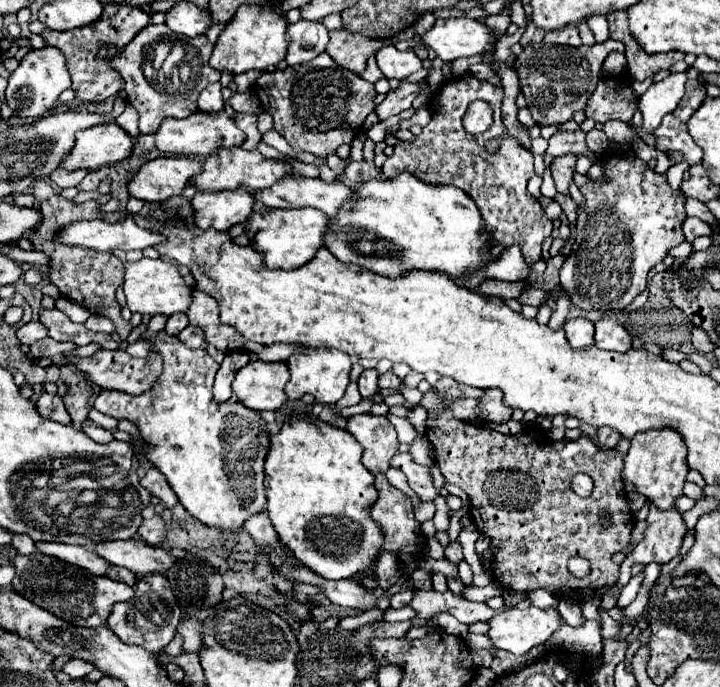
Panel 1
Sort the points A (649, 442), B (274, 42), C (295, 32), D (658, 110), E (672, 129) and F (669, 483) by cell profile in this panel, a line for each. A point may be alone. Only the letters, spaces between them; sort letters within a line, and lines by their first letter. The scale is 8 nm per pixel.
A F
B
C
D
E

